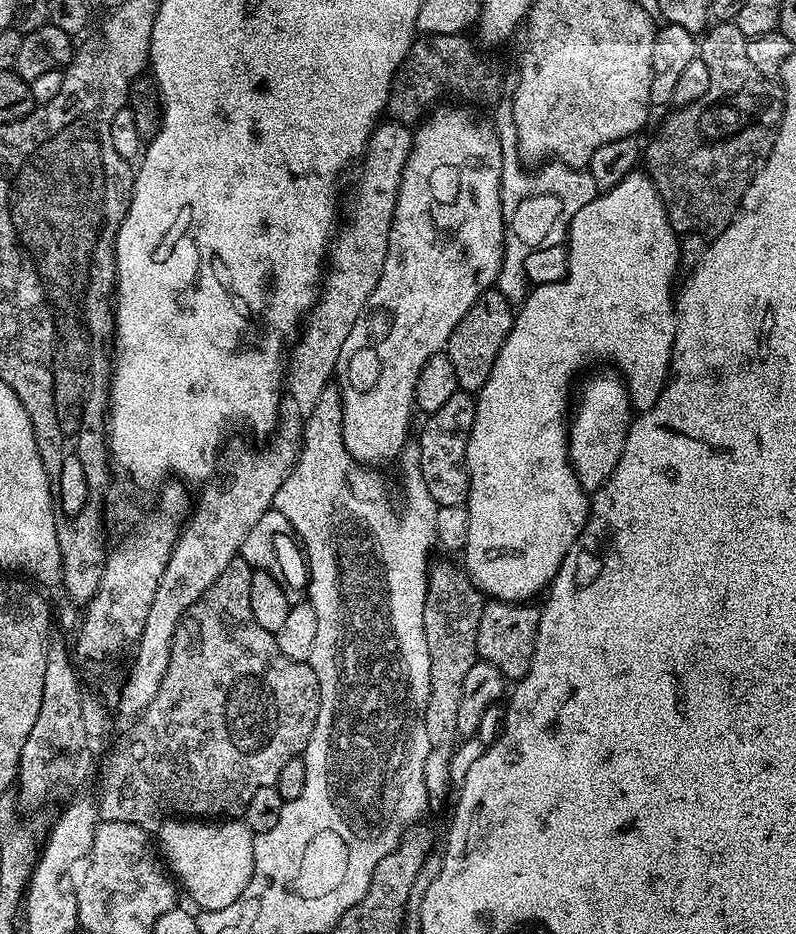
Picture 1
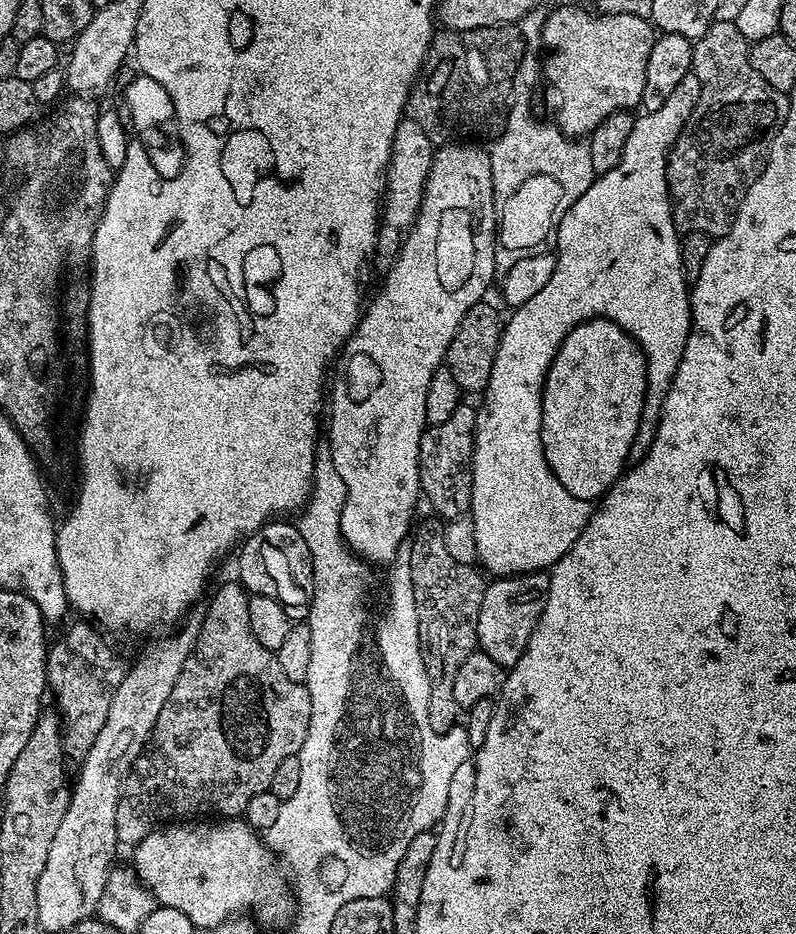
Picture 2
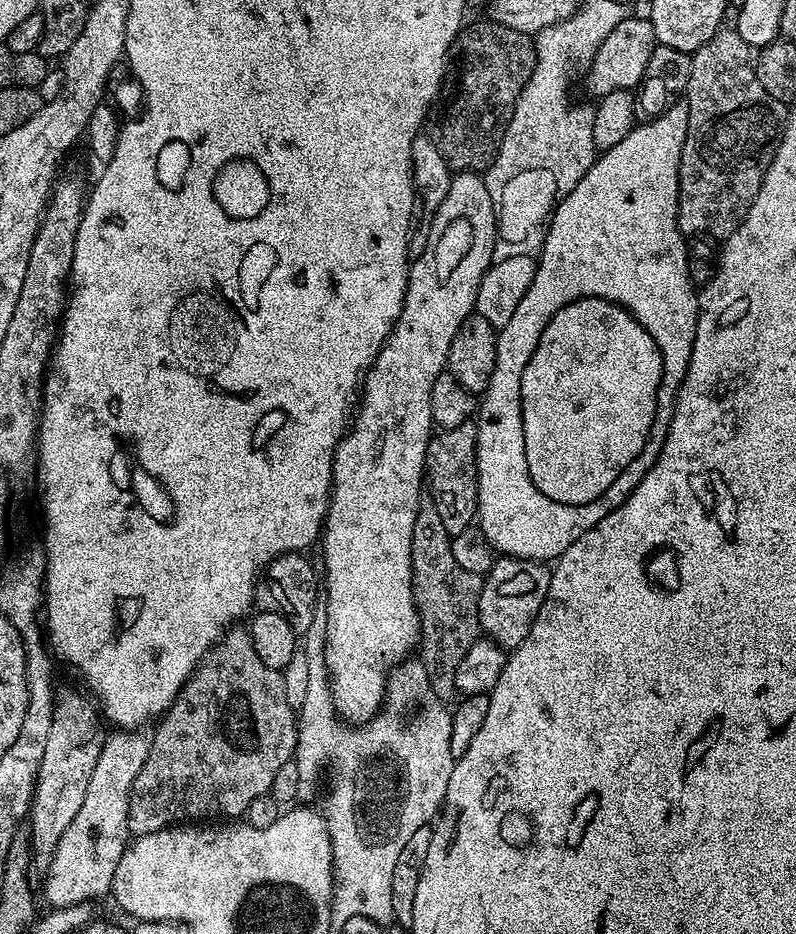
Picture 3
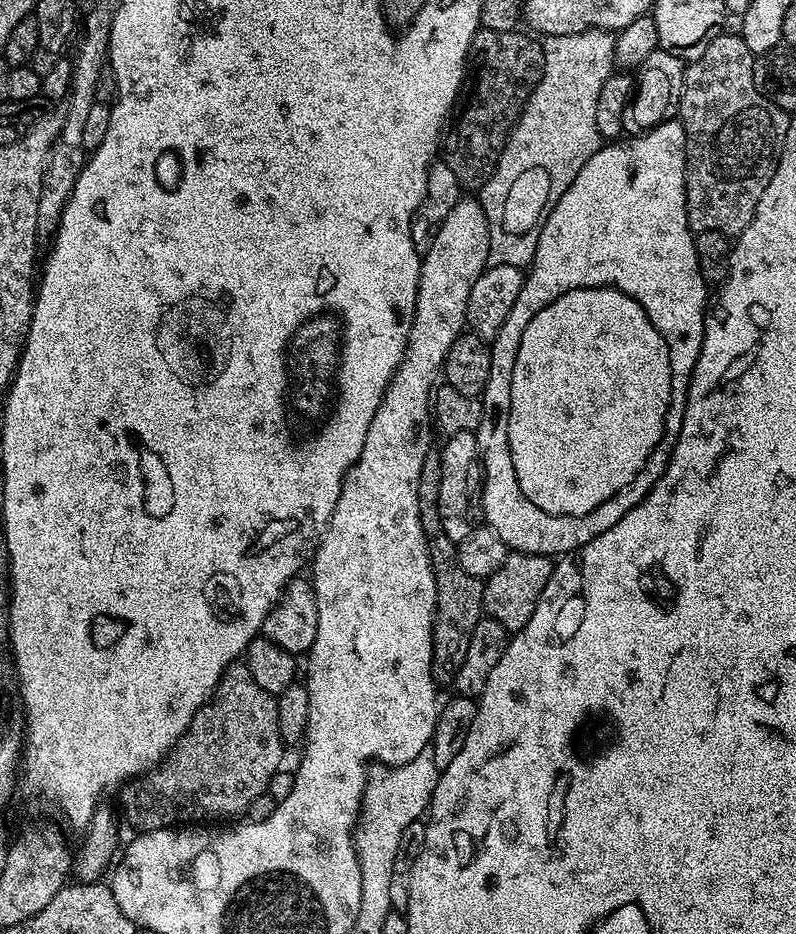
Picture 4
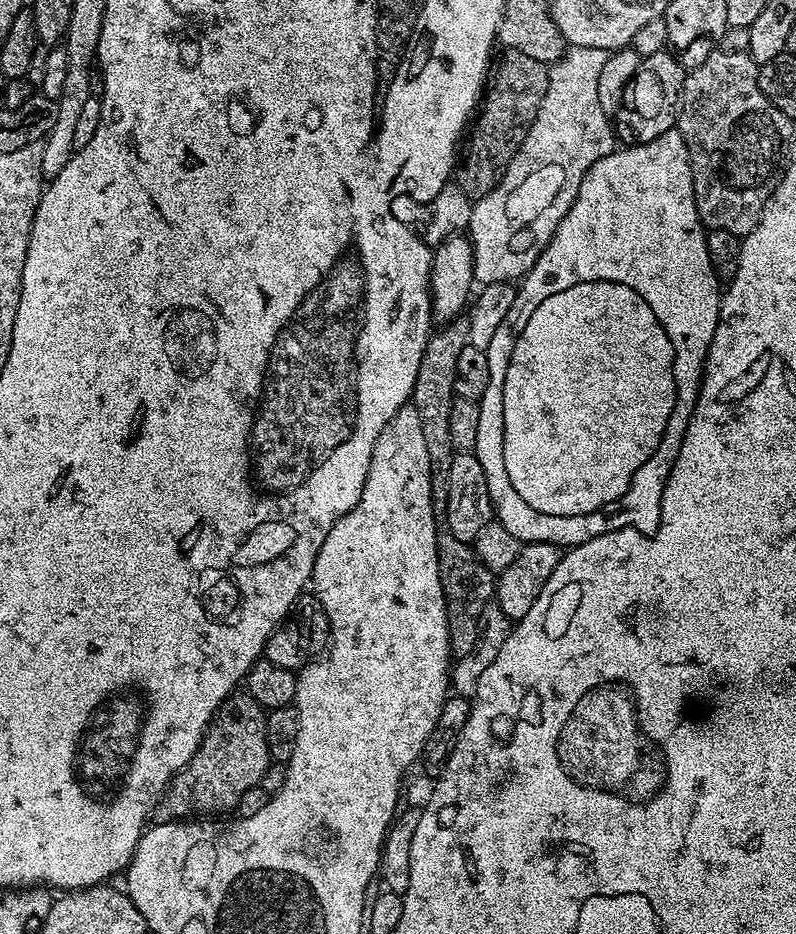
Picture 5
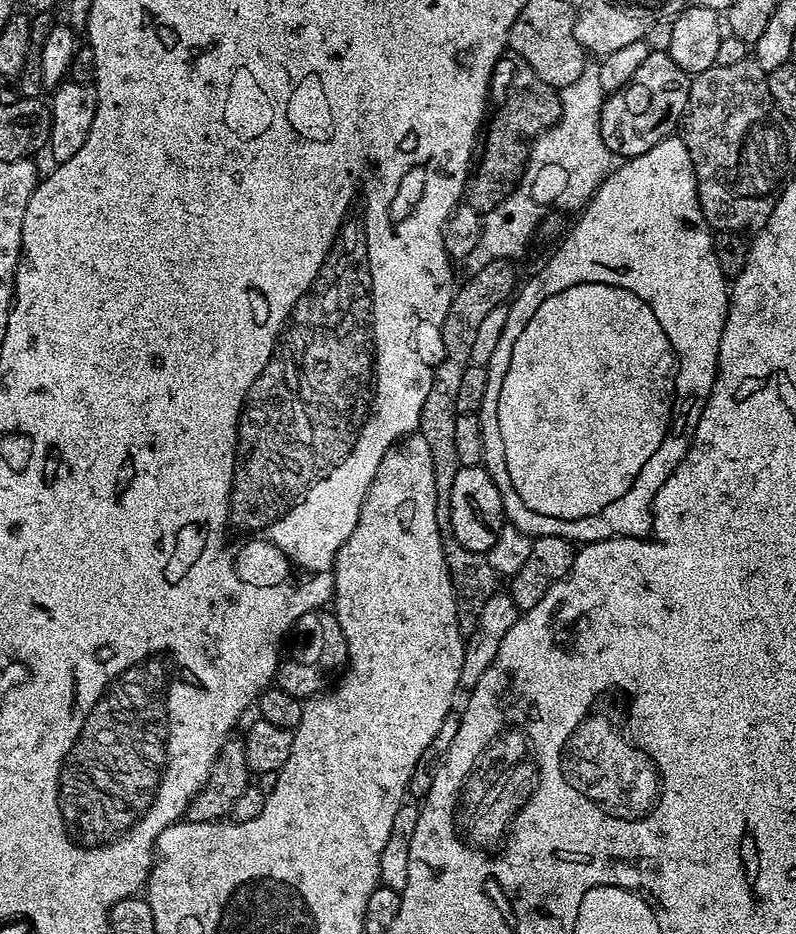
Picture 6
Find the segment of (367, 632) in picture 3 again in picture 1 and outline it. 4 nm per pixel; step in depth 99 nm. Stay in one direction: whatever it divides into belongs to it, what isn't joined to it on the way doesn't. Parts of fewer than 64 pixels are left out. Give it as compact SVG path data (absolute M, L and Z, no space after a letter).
M456 102L433 107L419 125L421 128L413 131L412 153L408 156L396 195L382 278L378 278L374 294L370 294L362 314L358 314L358 322L354 322L346 342L342 342L342 354L338 354L342 442L348 453L365 466L388 464L392 459L393 463L403 453L404 445L410 440L408 427L412 424L416 383L422 366L436 352L445 351L454 326L462 322L462 314L474 306L480 293L495 285L504 261L500 136L489 121L487 124L468 108L471 107Z

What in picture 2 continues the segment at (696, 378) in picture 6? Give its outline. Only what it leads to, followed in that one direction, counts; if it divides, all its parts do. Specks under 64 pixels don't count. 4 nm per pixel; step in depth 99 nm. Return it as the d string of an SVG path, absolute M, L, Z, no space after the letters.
M690 71L686 74L686 78L682 78L682 82L678 82L678 87L670 93L670 98L666 98L665 104L660 109L654 110L653 112L644 112L636 116L634 130L630 130L630 138L626 138L626 150L622 150L622 160L618 162L618 166L614 166L614 170L610 170L609 172L599 173L596 179L593 180L590 190L586 190L586 194L582 194L582 198L578 198L578 202L574 202L574 206L570 206L570 210L566 210L566 214L562 218L562 222L558 226L554 237L556 265L554 266L554 274L550 274L550 282L546 282L546 286L542 286L542 290L538 290L538 294L534 294L534 298L530 298L530 302L526 302L522 306L515 308L511 313L512 317L510 317L509 320L507 317L506 323L503 325L500 333L498 354L494 354L494 370L490 370L490 382L484 387L482 393L482 399L484 399L484 401L478 404L476 414L476 441L474 442L474 454L472 455L472 506L470 515L474 522L474 538L478 542L478 554L476 555L476 559L479 567L483 569L485 573L493 572L491 574L493 577L521 576L524 572L538 572L551 569L552 565L557 564L558 561L568 553L570 546L574 546L574 542L578 542L582 530L588 525L592 517L594 511L593 505L582 498L574 498L574 494L570 494L570 490L566 490L566 488L558 482L558 478L554 478L554 474L546 462L546 454L544 453L542 438L540 437L544 379L548 376L552 360L556 357L556 352L559 350L560 344L567 338L570 332L584 320L602 319L614 322L619 328L625 328L626 331L635 338L641 350L644 351L644 357L648 359L646 398L644 399L642 431L636 435L636 443L640 446L647 446L651 444L654 438L656 424L660 421L662 406L666 402L666 394L674 382L674 374L678 374L678 362L682 362L682 350L686 350L686 338L692 333L690 284L682 270L682 258L680 257L681 233L678 231L674 218L672 217L672 202L668 199L666 170L668 169L668 151L674 146L678 134L682 134L682 130L686 126L690 114L694 114L694 106L698 106L699 97L700 83L698 82L695 72Z

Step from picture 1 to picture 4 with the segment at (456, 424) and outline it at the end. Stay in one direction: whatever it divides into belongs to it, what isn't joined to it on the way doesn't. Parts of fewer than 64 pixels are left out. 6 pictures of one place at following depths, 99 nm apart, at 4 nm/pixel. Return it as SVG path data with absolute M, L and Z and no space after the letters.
M459 432L443 441L444 448L439 449L442 466L442 482L438 485L438 518L442 522L442 530L446 530L446 538L461 540L481 523L484 507L484 457L480 455L480 444L476 441L475 432Z

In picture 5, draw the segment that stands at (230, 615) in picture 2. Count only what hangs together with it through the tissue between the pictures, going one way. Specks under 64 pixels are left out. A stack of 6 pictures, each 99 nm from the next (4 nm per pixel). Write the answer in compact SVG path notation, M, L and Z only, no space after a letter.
M233 694L225 700L219 710L208 723L204 732L202 742L190 758L190 762L177 776L168 783L159 804L154 809L154 816L161 824L173 822L188 822L193 818L216 818L219 812L232 812L236 803L246 794L246 790L259 785L262 774L266 774L270 763L268 755L268 743L266 742L266 726L268 717L265 709L261 708L259 702L247 694Z

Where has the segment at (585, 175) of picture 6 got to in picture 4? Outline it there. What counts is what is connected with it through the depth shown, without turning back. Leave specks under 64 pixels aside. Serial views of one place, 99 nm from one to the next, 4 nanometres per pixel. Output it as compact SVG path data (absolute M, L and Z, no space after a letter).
M591 28L578 34L549 36L543 45L542 78L524 103L524 112L508 135L494 174L478 192L488 223L489 265L531 265L538 234L553 204L566 194L570 182L578 178L578 170L602 146L594 113L598 90L616 64L616 36L606 28Z

